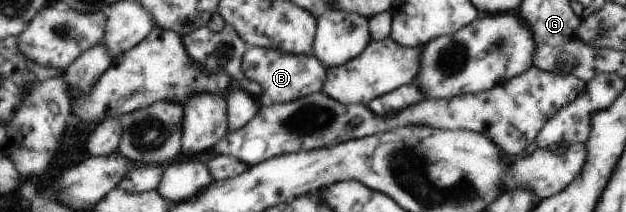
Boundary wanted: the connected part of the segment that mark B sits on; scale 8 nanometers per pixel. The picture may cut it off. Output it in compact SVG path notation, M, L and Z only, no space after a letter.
M250 46L245 55L243 55L242 68L247 79L261 86L262 94L259 98L261 105L265 107L269 107L269 105L274 103L295 101L295 99L307 97L307 95L312 93L321 93L324 83L327 81L327 68L312 53L311 55L291 55L291 53L283 53L283 51L275 51L275 49Z

